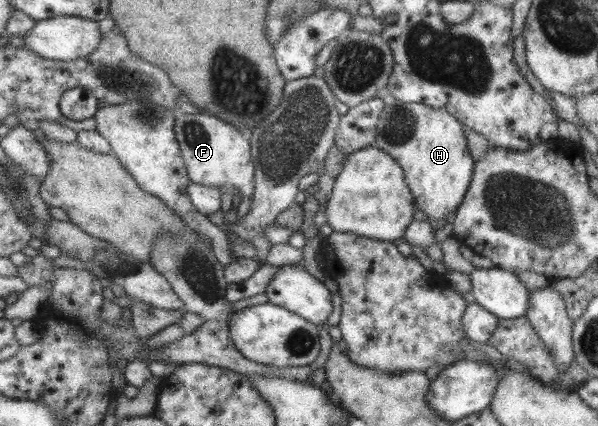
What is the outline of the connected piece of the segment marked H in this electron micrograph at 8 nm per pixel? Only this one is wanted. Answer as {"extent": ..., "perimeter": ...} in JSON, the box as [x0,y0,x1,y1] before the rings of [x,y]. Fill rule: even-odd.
{"extent":[373,103,473,222],"perimeter":[[[397,103],[393,106],[384,106],[375,128],[375,141],[373,145],[388,153],[393,161],[403,171],[403,182],[413,196],[417,209],[423,211],[427,222],[445,221],[445,217],[455,211],[463,201],[463,196],[471,182],[473,175],[473,162],[466,146],[464,133],[461,131],[462,123],[451,117],[445,110],[437,110],[415,103]]]}

